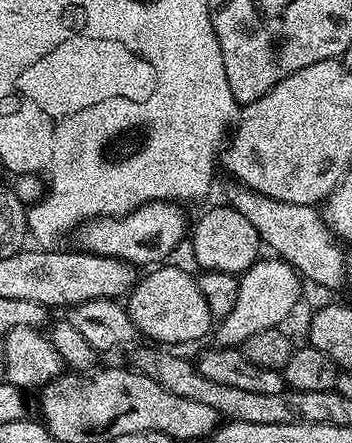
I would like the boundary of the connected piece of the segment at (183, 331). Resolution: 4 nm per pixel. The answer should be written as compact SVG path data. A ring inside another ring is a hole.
M165 263L160 267L153 267L149 273L140 278L132 291L127 295L129 318L135 323L138 334L151 337L152 342L165 347L181 347L192 341L201 341L210 336L214 328L215 319L207 307L203 294L199 292L196 276L177 265Z

